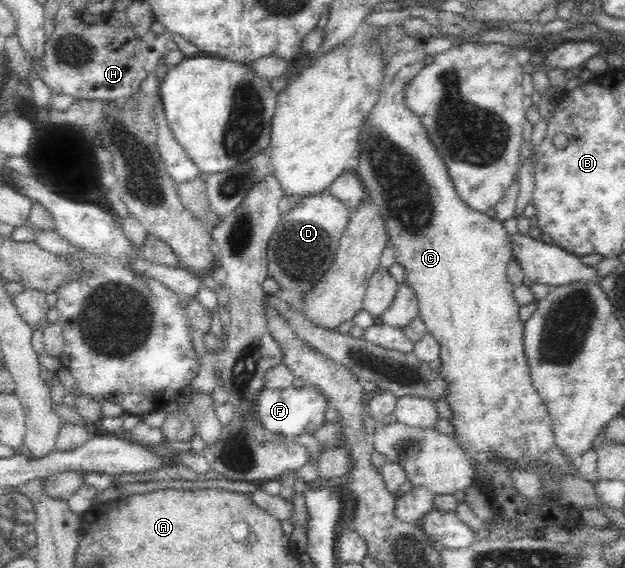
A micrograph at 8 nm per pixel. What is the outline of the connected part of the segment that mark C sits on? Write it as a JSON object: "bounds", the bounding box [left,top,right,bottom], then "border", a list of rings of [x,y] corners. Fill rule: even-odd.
{"bounds":[356,25,581,540],"border":[[[401,25],[388,26],[388,28],[374,28],[374,30],[370,31],[367,35],[368,37],[365,38],[366,41],[378,41],[378,43],[382,45],[382,49],[384,49],[382,50],[382,55],[384,55],[384,59],[386,59],[386,66],[380,87],[379,101],[373,106],[374,110],[372,110],[372,114],[368,116],[368,120],[362,124],[362,134],[359,136],[358,147],[359,165],[357,166],[356,173],[363,182],[368,195],[380,209],[389,236],[389,246],[393,247],[396,252],[396,262],[405,269],[405,283],[416,295],[419,306],[419,317],[424,321],[426,332],[432,335],[440,345],[439,359],[441,365],[438,371],[440,371],[440,375],[442,375],[442,379],[446,381],[446,387],[448,387],[448,394],[444,396],[444,400],[448,403],[452,412],[450,425],[453,427],[454,440],[462,447],[467,462],[475,469],[475,484],[481,490],[486,490],[488,496],[490,496],[490,500],[492,500],[492,511],[494,511],[495,516],[492,521],[484,521],[482,528],[489,531],[489,538],[495,538],[492,536],[490,527],[504,523],[510,525],[512,529],[515,529],[514,532],[518,540],[522,538],[545,538],[544,536],[547,534],[546,531],[550,526],[552,526],[552,528],[568,528],[569,531],[572,531],[576,526],[581,524],[581,511],[580,509],[574,508],[572,504],[564,501],[564,495],[560,493],[560,482],[562,482],[562,477],[580,476],[580,472],[578,471],[577,463],[570,463],[570,460],[564,457],[560,447],[556,444],[550,415],[546,412],[546,407],[544,403],[542,403],[540,395],[538,395],[536,389],[534,389],[532,379],[530,379],[530,369],[528,369],[528,361],[524,354],[523,322],[519,319],[520,305],[517,304],[514,298],[513,284],[507,277],[507,266],[513,260],[511,236],[506,232],[506,229],[504,229],[502,225],[503,221],[498,221],[492,213],[482,213],[470,209],[470,207],[464,204],[464,201],[458,197],[458,193],[456,193],[456,189],[454,189],[454,183],[452,183],[450,177],[448,177],[444,159],[436,153],[436,149],[434,149],[434,145],[430,143],[430,139],[428,139],[425,129],[422,127],[421,122],[419,122],[419,118],[412,114],[406,107],[405,88],[407,84],[410,84],[412,78],[425,66],[424,60],[426,60],[427,56],[427,42],[410,38]],[[499,458],[503,459],[501,464],[496,460]],[[506,459],[509,459],[510,463],[516,463],[518,467],[510,469],[508,466],[505,466],[504,461],[506,461]],[[516,470],[535,472],[535,474],[541,478],[542,485],[544,486],[543,492],[545,492],[545,494],[538,503],[536,503],[536,501],[530,503],[526,497],[518,492],[516,485],[514,485],[512,481],[512,474],[514,474]]]}

